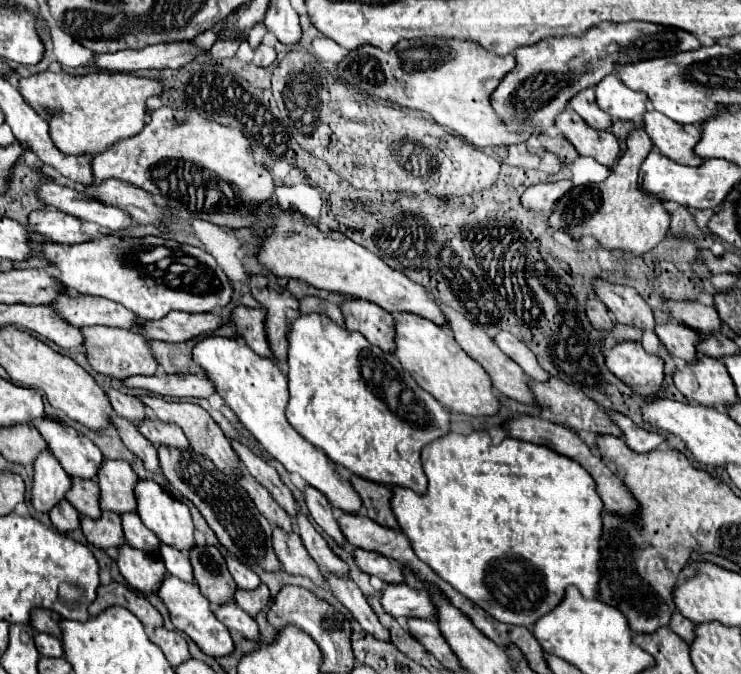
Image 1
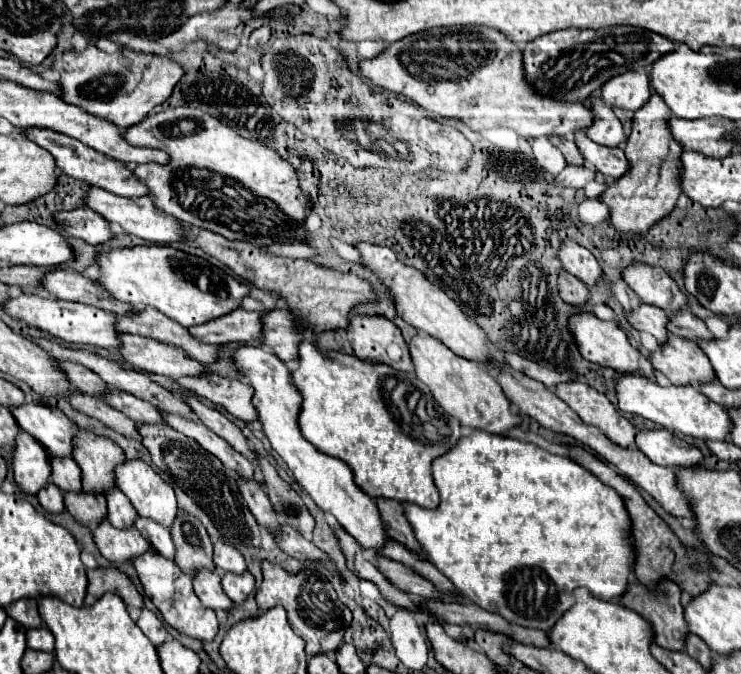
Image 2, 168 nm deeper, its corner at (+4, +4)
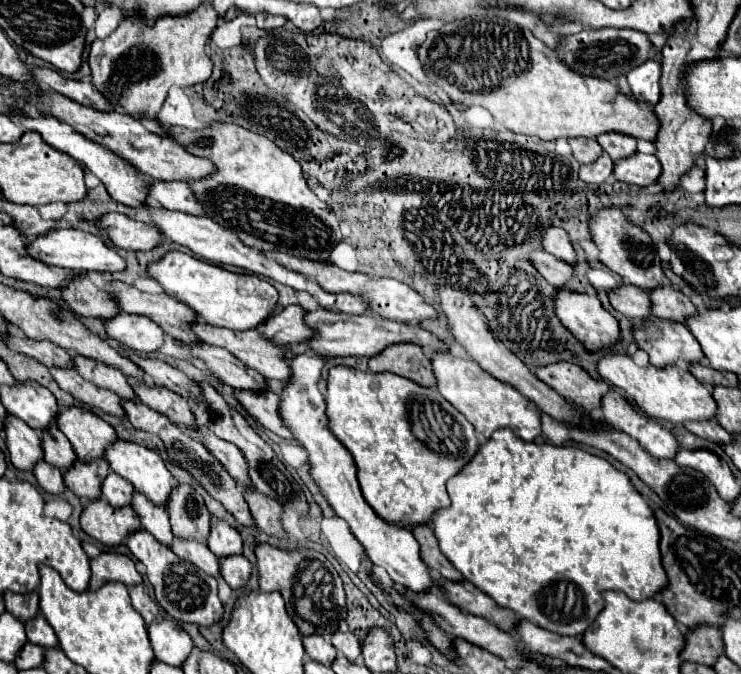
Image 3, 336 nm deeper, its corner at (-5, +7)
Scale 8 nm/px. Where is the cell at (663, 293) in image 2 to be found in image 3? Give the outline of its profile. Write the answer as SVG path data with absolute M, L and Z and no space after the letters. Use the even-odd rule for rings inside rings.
M607 208L607 210L601 210L597 216L593 216L591 236L593 236L593 242L599 248L599 260L609 270L619 274L623 278L623 282L633 284L633 286L637 286L645 292L653 292L655 288L663 286L665 274L663 274L663 268L661 268L661 260L657 258L659 254L657 254L655 244L651 242L647 232L629 224L625 220L625 216L621 214L621 210Z

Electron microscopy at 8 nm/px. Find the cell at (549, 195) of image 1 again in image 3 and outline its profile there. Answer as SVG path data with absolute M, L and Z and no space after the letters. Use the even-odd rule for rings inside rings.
M603 154L593 164L583 164L579 168L579 176L587 184L601 184L611 176L611 172L613 172L613 160L609 158L609 154Z

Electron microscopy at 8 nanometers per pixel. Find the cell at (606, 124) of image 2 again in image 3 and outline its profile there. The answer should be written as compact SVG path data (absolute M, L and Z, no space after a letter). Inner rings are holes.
M605 132L603 136L597 136L597 142L613 160L631 156L637 146L637 140L633 136L625 136L621 132Z

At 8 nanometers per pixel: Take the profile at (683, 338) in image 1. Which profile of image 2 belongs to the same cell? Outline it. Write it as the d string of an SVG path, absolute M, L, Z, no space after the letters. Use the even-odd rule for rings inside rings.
M640 303L636 309L626 313L626 319L628 319L628 323L636 331L646 331L646 333L654 335L658 339L658 343L666 341L666 335L668 335L668 331L666 331L668 315L662 309L658 309L654 305Z

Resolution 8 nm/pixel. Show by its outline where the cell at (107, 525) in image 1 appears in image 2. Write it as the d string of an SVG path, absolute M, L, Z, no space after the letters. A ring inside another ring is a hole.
M64 493L64 505L86 527L96 527L106 517L106 497L102 493Z

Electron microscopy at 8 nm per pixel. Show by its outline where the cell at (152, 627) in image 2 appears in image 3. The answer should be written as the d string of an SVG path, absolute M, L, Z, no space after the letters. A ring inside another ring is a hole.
M133 586L129 588L129 594L131 594L131 602L133 602L133 608L143 616L143 620L147 624L153 624L155 620L161 618L161 612L159 612L159 606L143 594L143 586Z

